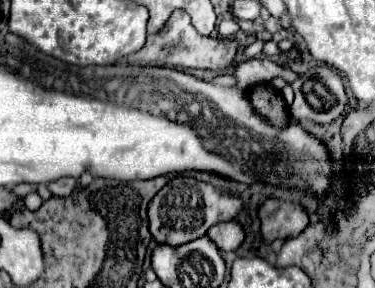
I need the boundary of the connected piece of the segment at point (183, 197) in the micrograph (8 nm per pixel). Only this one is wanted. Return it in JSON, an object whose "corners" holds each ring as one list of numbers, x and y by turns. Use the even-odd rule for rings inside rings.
{"corners":[[177,176,167,186,163,186,153,200,149,202,149,232,159,244,169,246,181,246,191,240,197,240,207,234,207,230,217,222,229,222,235,220,235,216,241,212,243,202,237,196,221,194,211,184,199,182,189,176]]}

